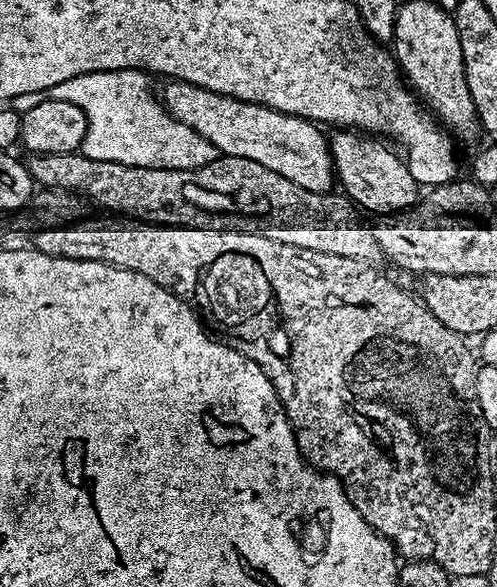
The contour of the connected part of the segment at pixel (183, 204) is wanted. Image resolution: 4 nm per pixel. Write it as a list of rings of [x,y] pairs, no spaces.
[[[80,151],[33,154],[28,159],[34,185],[76,192],[86,201],[93,203],[94,200],[109,214],[178,228],[258,232],[275,238],[275,242],[370,262],[379,256],[372,227],[357,217],[358,209],[348,196],[303,190],[303,186],[295,186],[295,182],[283,178],[283,174],[275,174],[275,170],[267,170],[267,166],[251,162],[251,158],[218,155],[217,159],[207,162],[207,166],[191,170],[103,162],[87,158]]]

